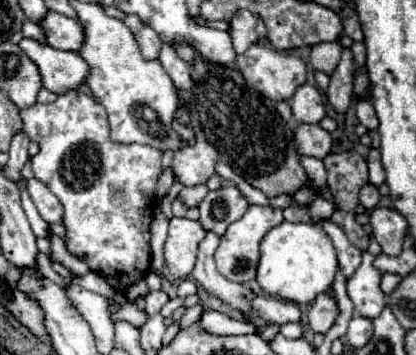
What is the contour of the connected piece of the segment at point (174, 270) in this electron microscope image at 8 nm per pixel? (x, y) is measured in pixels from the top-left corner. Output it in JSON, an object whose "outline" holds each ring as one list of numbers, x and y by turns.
{"outline":[[174,217,170,221,168,239,164,243,166,267,174,277,186,279,194,271,196,253,200,241,206,237,206,231,198,221,190,221,186,217]]}

